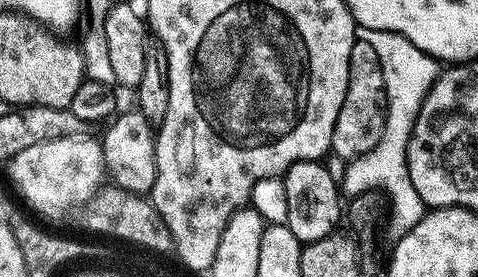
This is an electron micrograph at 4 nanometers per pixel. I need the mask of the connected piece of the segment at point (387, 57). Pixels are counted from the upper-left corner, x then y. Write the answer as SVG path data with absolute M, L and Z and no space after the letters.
M363 28L360 32L360 39L369 42L375 48L376 55L380 57L380 70L384 70L384 86L386 87L386 121L384 122L384 134L380 134L380 142L376 142L376 146L372 146L363 156L357 156L356 159L346 164L340 188L347 197L375 190L383 193L388 201L388 221L390 220L390 225L387 228L385 225L384 232L385 235L387 232L391 236L391 241L396 242L404 234L408 234L408 230L412 230L412 226L416 226L416 222L420 222L428 211L420 194L416 194L416 186L412 186L412 178L408 174L406 165L406 151L412 134L412 126L420 114L420 106L424 102L428 90L432 90L432 86L436 82L440 64L427 52L420 50L420 46L408 42L408 38L404 38L399 32Z

